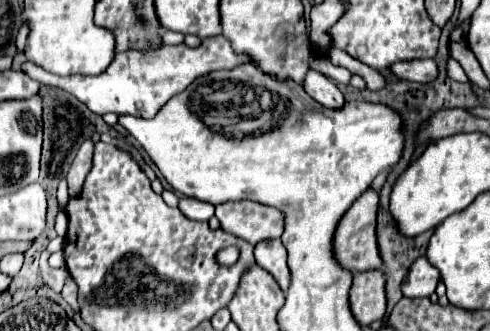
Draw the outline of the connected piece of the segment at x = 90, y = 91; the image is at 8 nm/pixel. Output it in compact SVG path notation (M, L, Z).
M214 36L214 38L202 40L198 48L180 44L180 46L162 46L150 52L128 50L128 52L116 54L116 60L112 60L112 64L100 76L74 74L64 78L64 76L50 74L32 62L26 62L22 68L30 78L38 82L52 84L70 92L82 104L86 104L94 114L116 112L116 114L152 118L172 96L186 90L196 78L210 74L214 70L224 70L224 68L232 70L240 64L248 64L248 58L240 56L238 52L232 52L232 46L228 44L228 40L224 40L224 36Z

